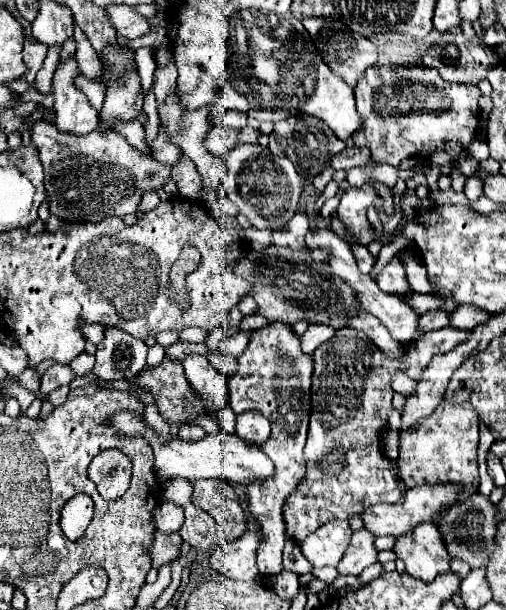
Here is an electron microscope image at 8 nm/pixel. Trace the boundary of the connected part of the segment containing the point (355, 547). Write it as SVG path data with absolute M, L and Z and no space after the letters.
M358 530L352 534L350 538L350 546L344 554L344 558L340 560L340 564L336 566L338 572L344 574L354 574L358 576L366 566L374 564L378 560L378 550L374 546L376 536L368 534L368 530Z

